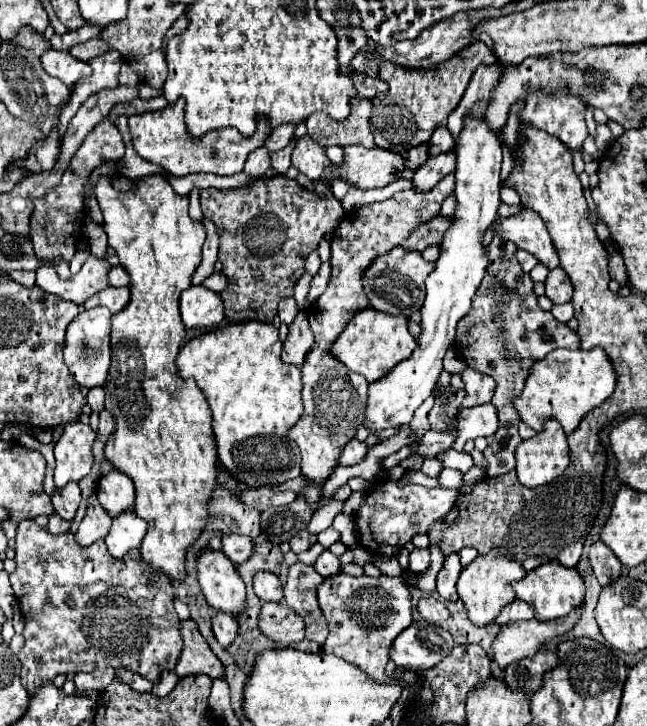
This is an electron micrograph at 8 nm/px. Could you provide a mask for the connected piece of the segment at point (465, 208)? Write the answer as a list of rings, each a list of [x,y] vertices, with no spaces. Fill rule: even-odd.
[[[466,118],[466,126],[456,144],[458,168],[456,168],[456,210],[450,228],[444,232],[440,242],[440,254],[434,272],[426,278],[426,300],[422,306],[422,334],[410,360],[404,360],[388,372],[378,384],[368,386],[366,420],[364,426],[370,434],[410,424],[416,408],[432,394],[440,372],[444,370],[442,360],[452,348],[456,338],[456,324],[470,310],[472,296],[484,278],[488,266],[488,254],[484,248],[484,234],[494,220],[498,220],[500,206],[500,166],[502,148],[496,132],[488,128],[484,120]]]

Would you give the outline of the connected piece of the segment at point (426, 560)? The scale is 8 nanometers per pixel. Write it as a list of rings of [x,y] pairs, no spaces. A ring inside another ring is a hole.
[[[414,548],[414,550],[410,552],[410,564],[408,564],[408,568],[410,568],[412,572],[424,572],[424,570],[428,568],[428,564],[430,564],[430,552],[428,552],[428,550],[418,550],[418,548]]]

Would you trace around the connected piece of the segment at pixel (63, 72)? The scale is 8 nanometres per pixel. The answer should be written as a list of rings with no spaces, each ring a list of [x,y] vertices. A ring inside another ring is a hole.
[[[46,50],[42,54],[42,66],[50,76],[68,84],[68,88],[74,86],[78,80],[84,80],[92,74],[90,64],[86,64],[82,60],[76,60],[74,56],[70,56],[70,52]]]

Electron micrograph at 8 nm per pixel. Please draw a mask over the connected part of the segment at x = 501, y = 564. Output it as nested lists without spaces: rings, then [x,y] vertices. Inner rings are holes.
[[[490,552],[490,556],[478,556],[472,564],[468,564],[462,570],[456,588],[458,588],[460,600],[464,602],[470,622],[478,628],[494,622],[496,616],[500,614],[500,610],[514,600],[512,582],[520,580],[524,574],[526,574],[526,570],[516,560],[510,560],[498,552]]]

